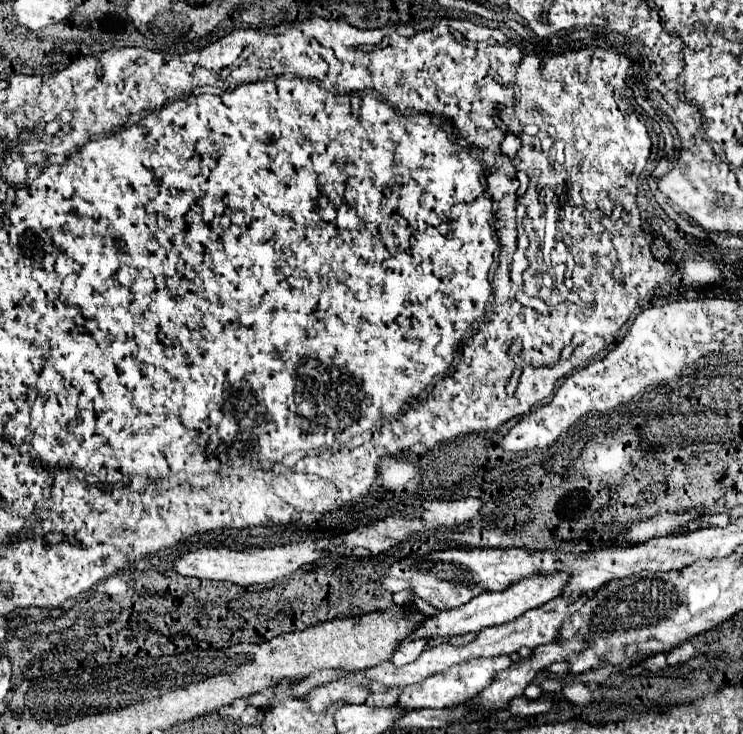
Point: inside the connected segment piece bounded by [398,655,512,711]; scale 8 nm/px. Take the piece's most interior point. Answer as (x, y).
(460, 683)

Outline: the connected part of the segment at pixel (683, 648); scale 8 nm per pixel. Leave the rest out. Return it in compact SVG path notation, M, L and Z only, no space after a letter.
M684 643L678 649L674 649L672 655L668 655L668 665L678 665L678 663L686 663L688 659L696 657L698 649L692 647L692 643Z

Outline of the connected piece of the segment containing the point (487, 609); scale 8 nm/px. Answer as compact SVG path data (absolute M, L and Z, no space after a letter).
M554 573L554 575L534 575L528 579L522 579L514 585L510 585L504 591L492 591L492 593L482 593L480 597L474 597L470 603L458 607L458 609L450 609L450 611L440 611L434 617L426 617L418 629L408 635L404 641L416 641L416 639L430 639L430 637L448 637L448 635L464 635L464 633L478 633L484 627L492 627L492 625L502 625L508 623L516 617L520 617L522 613L526 613L528 609L536 609L548 601L552 601L552 597L558 597L562 587L566 585L566 575L564 573Z

